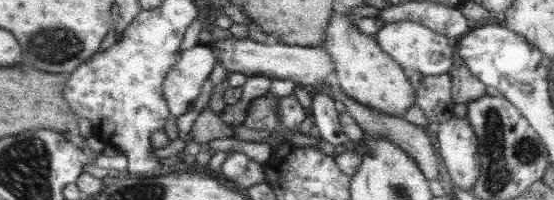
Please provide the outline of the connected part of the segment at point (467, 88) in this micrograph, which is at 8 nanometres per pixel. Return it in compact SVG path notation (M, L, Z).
M462 63L455 64L448 71L448 75L451 84L450 99L454 104L478 99L488 92L487 88L476 77L472 76Z

